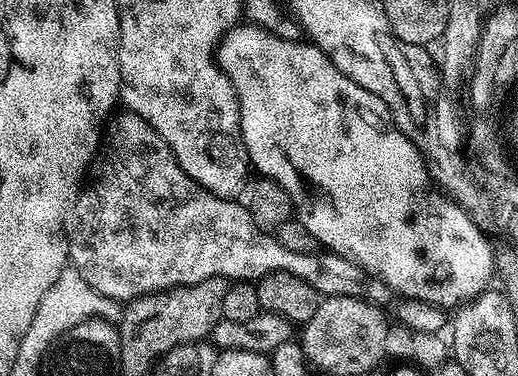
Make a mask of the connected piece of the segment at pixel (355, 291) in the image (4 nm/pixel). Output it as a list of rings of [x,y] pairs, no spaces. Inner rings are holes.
[[[129,111],[121,112],[115,112],[107,120],[101,142],[96,149],[96,156],[92,161],[92,168],[88,173],[88,180],[74,201],[70,214],[66,216],[66,247],[69,264],[76,271],[80,271],[84,283],[88,283],[88,287],[92,287],[92,291],[100,291],[100,295],[104,295],[112,301],[129,303],[137,300],[138,297],[147,297],[151,293],[177,289],[179,285],[200,283],[204,279],[212,279],[213,277],[225,277],[234,283],[254,283],[257,282],[258,278],[266,277],[269,273],[291,273],[304,279],[304,283],[311,285],[322,297],[361,297],[366,299],[371,296],[369,293],[376,288],[376,282],[359,265],[329,251],[313,251],[304,254],[288,251],[287,248],[280,245],[274,235],[265,229],[256,227],[256,223],[252,223],[252,215],[248,215],[248,211],[243,205],[238,204],[237,200],[212,195],[212,191],[200,187],[200,183],[196,183],[196,179],[188,176],[180,167],[180,163],[176,163],[168,143],[164,143],[162,136],[147,121],[140,119],[140,115]]]

